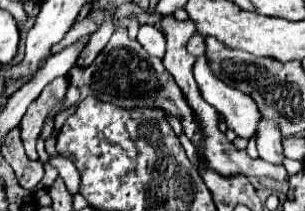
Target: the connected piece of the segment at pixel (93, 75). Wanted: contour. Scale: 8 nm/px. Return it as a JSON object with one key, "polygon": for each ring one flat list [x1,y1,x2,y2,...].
{"polygon":[[117,26,109,44,103,48,103,52,97,56,97,60,89,66,89,68,73,68,73,72,69,72,69,80,71,84,79,86,81,90,81,98,87,96,95,96,95,98,103,98,105,102,123,106,123,108,161,108,167,114,173,114,181,120,183,124,183,132,191,138,191,142,195,144,195,148,201,148,201,130,199,124,189,108,189,104,185,102,181,90,177,88,173,76,169,76,169,72,163,68,163,62,159,58,149,56,141,44,137,40,129,40,127,30,123,26]]}

